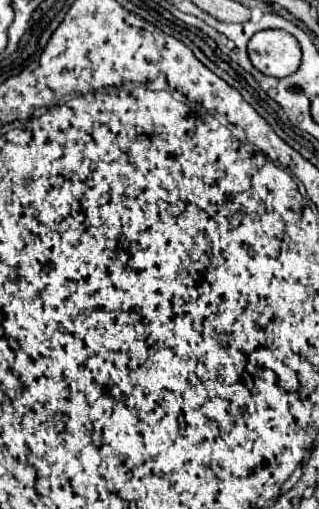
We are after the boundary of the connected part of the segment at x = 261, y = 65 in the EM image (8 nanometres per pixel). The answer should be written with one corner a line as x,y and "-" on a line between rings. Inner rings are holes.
281,29
257,31
247,45
255,69
269,77
287,77
301,63
301,47
293,35

